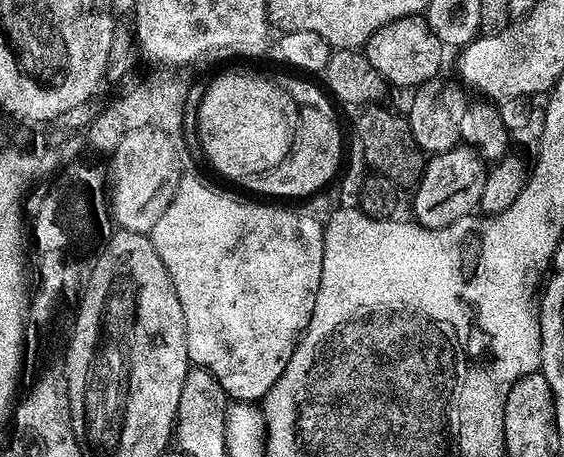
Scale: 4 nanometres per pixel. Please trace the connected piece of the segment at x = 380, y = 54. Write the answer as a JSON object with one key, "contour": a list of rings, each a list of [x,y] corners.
{"contour":[[[412,16],[398,18],[377,28],[377,32],[369,36],[365,53],[369,64],[383,77],[384,83],[418,88],[438,75],[435,73],[443,62],[445,47],[427,26],[426,17]]]}

